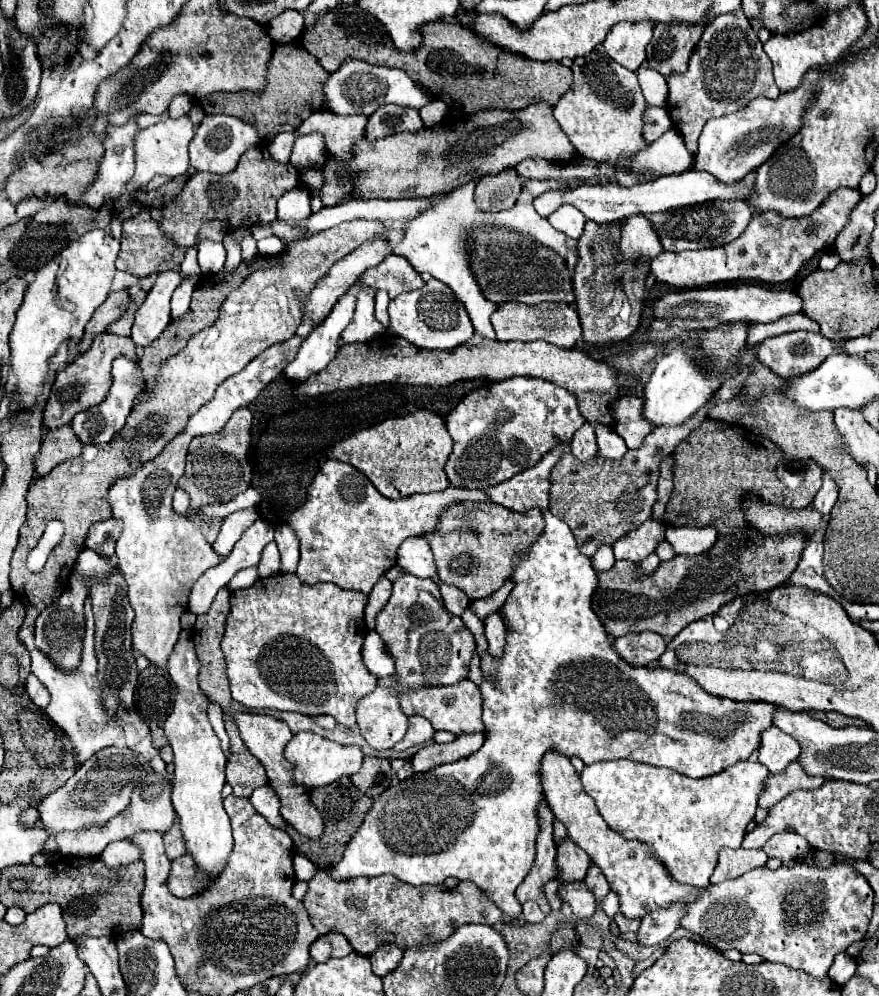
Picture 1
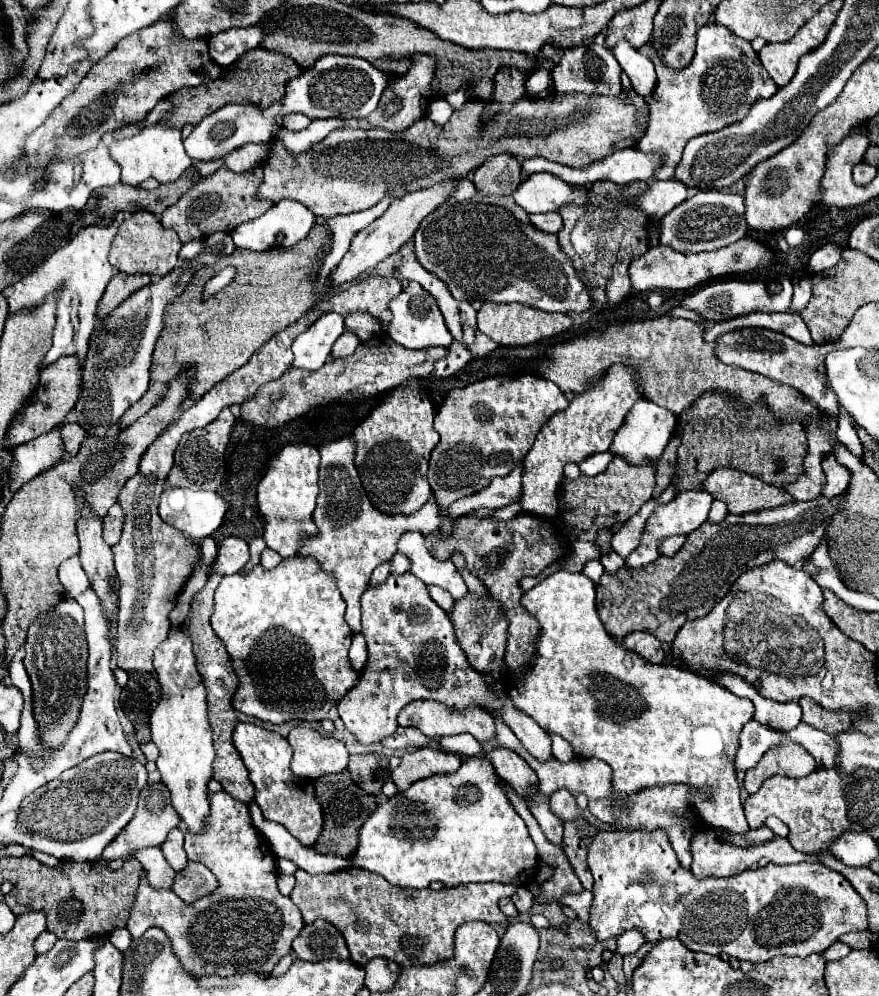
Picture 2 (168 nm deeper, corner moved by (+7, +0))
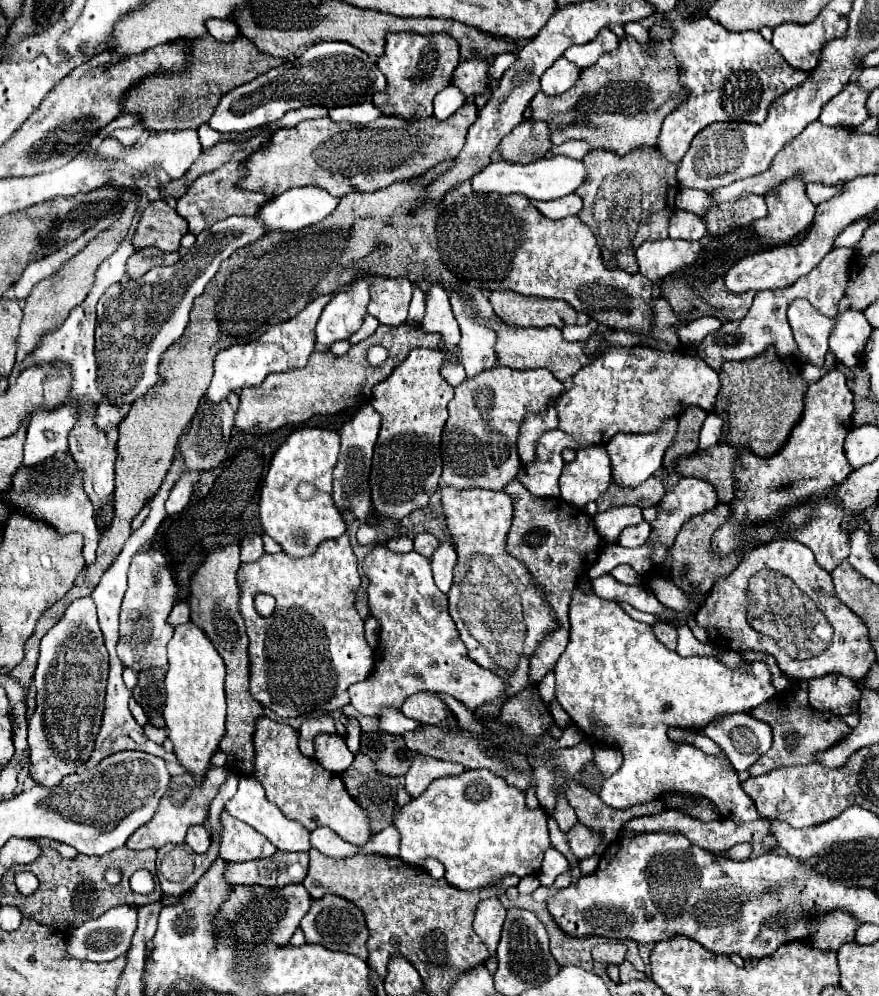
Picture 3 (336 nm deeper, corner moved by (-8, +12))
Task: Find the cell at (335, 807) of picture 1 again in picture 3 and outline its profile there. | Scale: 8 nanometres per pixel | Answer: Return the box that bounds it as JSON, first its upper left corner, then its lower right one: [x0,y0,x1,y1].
[342,753,402,833]

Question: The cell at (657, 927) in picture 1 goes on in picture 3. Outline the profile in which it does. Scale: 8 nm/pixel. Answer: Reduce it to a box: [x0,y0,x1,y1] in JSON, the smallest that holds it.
[592,943,626,977]

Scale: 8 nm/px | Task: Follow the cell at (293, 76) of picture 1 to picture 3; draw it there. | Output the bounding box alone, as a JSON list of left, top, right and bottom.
[122,35,282,131]

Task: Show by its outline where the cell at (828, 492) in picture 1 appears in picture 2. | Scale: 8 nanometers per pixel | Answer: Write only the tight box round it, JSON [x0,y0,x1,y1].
[821,453,849,499]

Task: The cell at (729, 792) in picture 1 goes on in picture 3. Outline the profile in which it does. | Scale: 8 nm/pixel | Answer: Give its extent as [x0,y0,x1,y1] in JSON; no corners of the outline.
[594,745,622,777]

